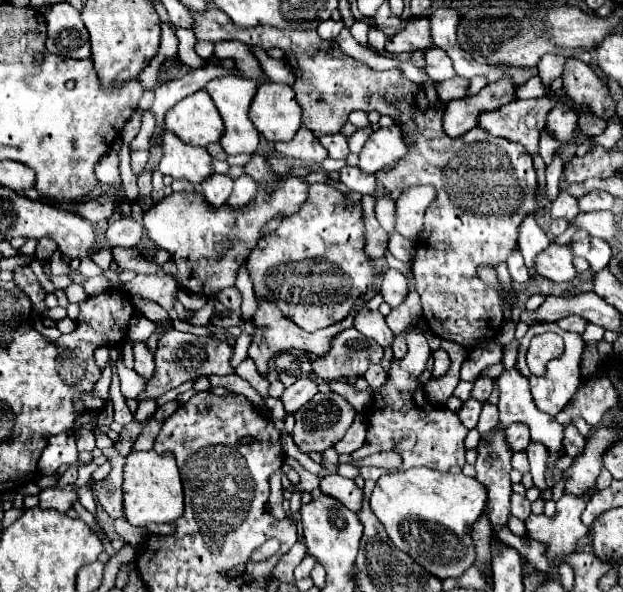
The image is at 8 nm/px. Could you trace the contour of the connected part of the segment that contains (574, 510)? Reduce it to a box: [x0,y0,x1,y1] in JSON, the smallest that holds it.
[526,495,588,563]

